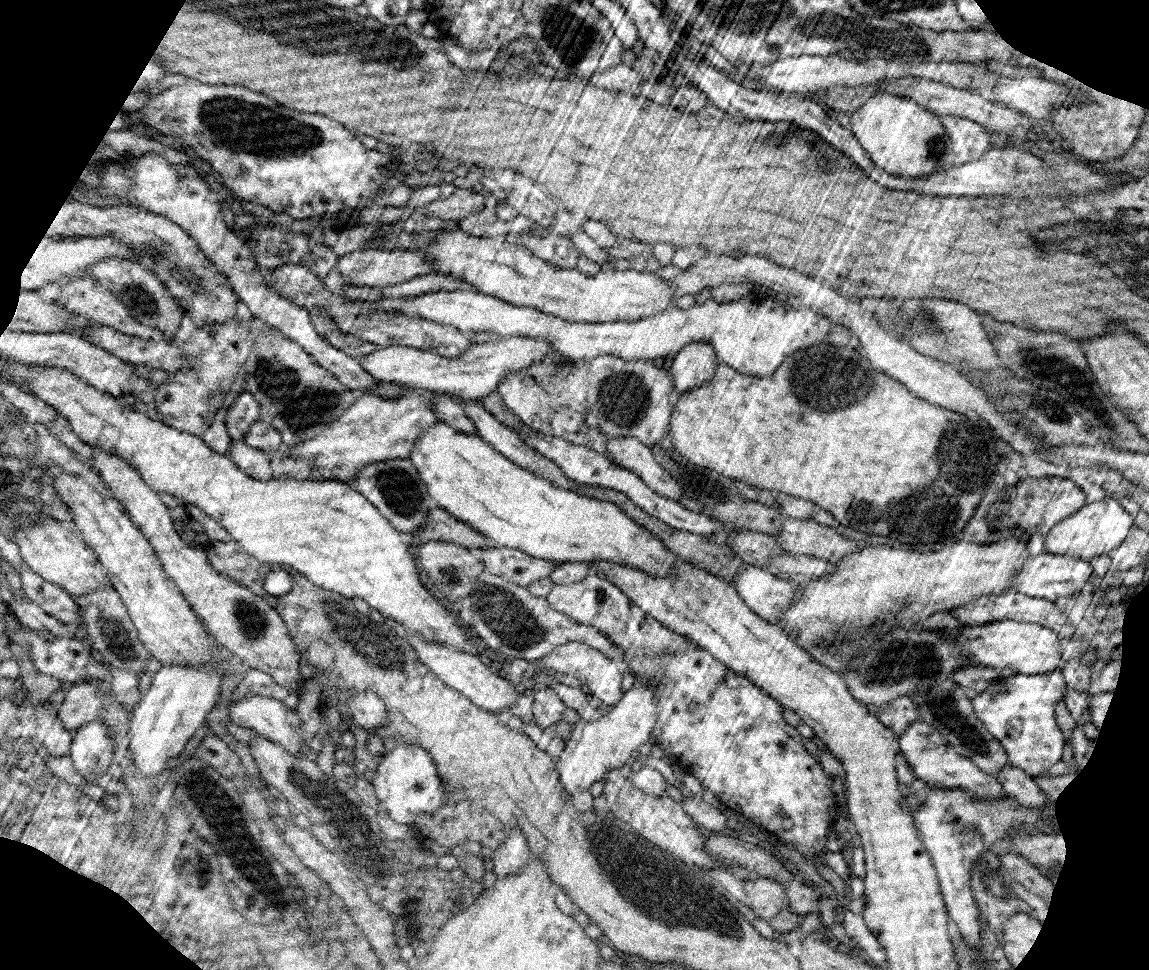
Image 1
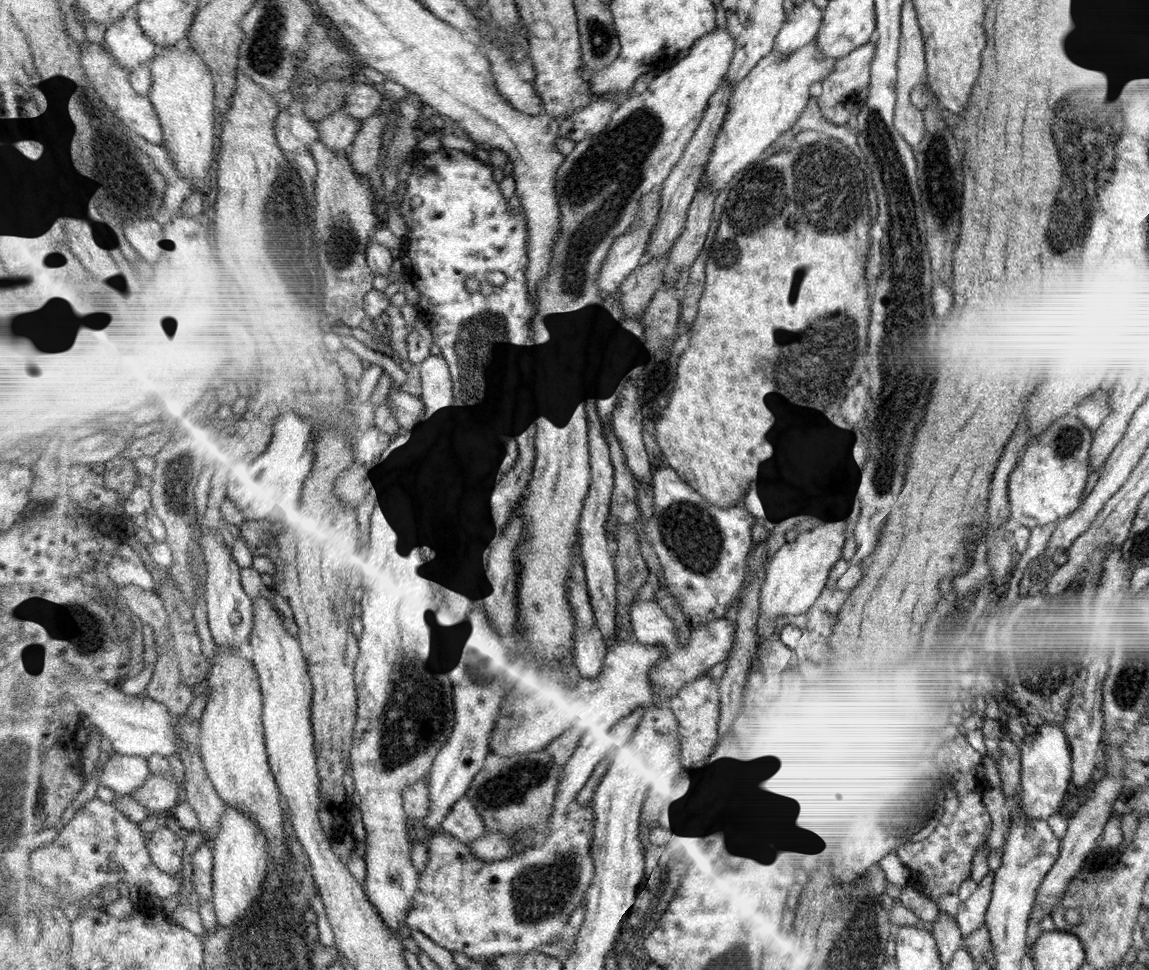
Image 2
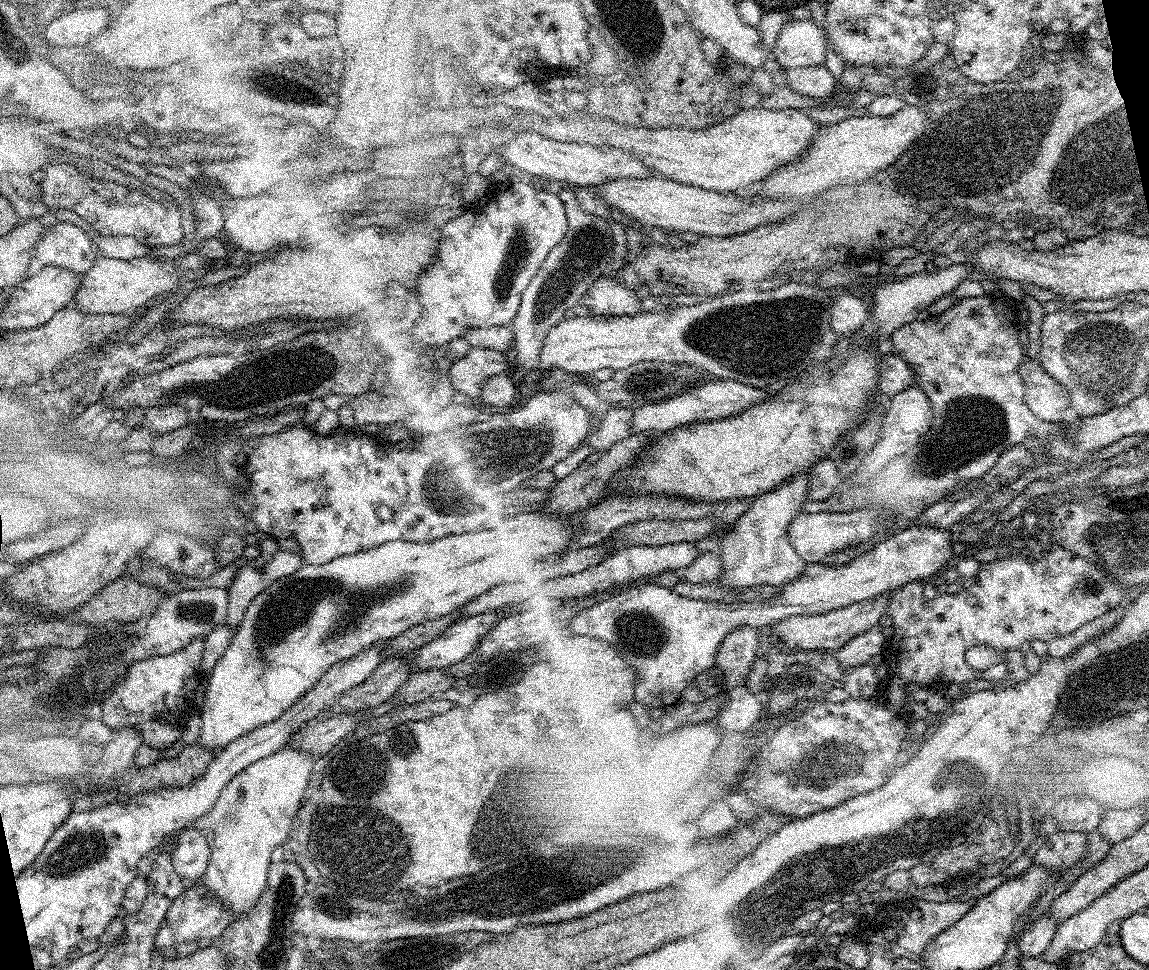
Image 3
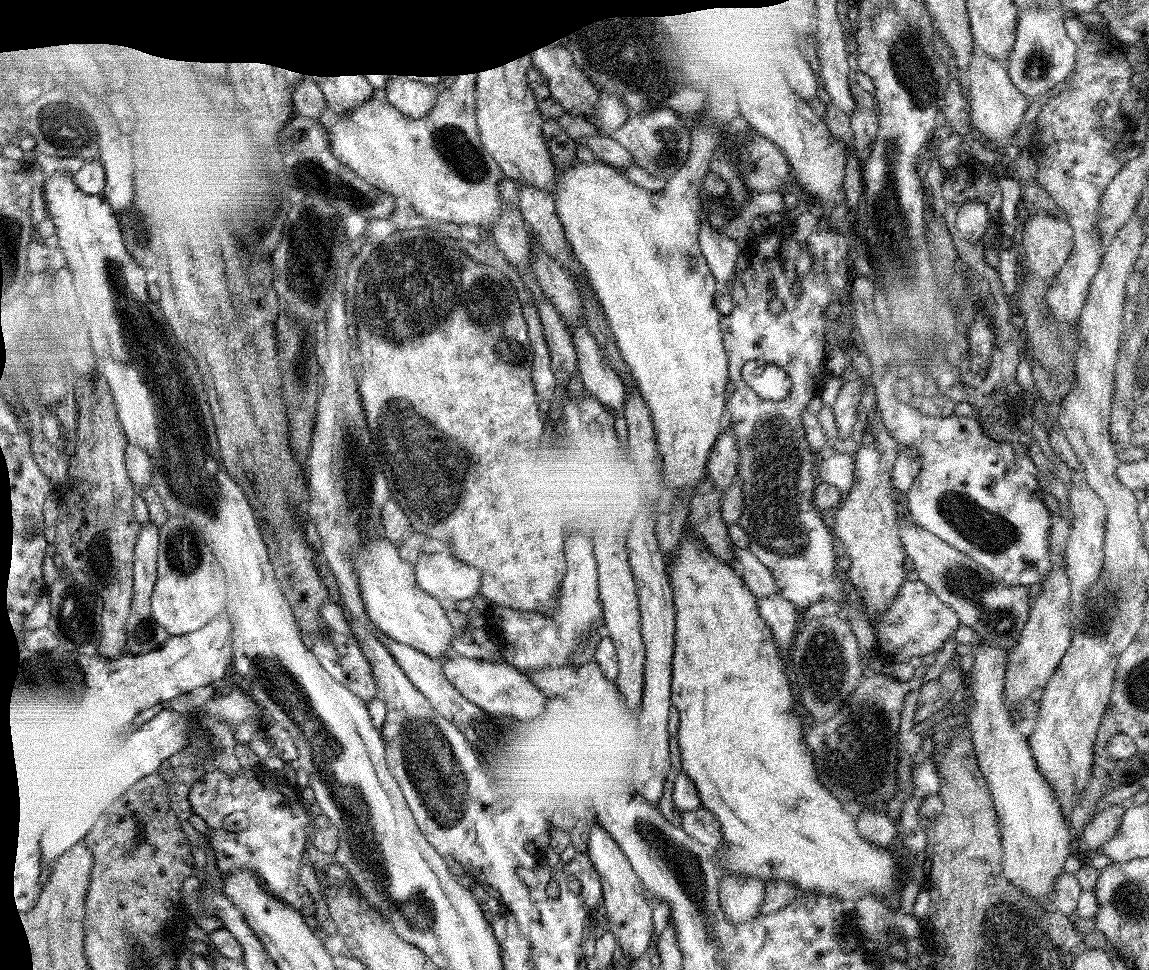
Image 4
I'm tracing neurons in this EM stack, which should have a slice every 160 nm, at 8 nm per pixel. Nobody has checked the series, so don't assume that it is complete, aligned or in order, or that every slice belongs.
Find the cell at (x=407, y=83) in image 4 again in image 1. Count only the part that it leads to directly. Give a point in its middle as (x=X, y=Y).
(x=1052, y=577)

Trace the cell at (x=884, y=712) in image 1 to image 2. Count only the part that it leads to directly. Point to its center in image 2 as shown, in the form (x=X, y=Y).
(x=590, y=120)

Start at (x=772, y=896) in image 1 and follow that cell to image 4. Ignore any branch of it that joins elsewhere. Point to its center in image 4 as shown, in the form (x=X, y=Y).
(x=865, y=123)

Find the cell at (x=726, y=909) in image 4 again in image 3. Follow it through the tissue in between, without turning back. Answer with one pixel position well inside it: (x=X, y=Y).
(x=911, y=415)

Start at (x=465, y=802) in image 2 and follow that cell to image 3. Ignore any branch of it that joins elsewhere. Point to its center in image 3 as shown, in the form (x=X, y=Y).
(x=894, y=373)

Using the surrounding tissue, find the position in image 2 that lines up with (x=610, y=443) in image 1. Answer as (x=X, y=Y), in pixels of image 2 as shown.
(x=647, y=522)

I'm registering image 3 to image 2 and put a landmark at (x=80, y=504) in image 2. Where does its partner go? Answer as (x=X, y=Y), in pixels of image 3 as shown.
(x=501, y=25)

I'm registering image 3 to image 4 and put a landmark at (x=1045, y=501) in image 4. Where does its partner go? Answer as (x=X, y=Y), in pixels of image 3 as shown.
(x=481, y=197)

